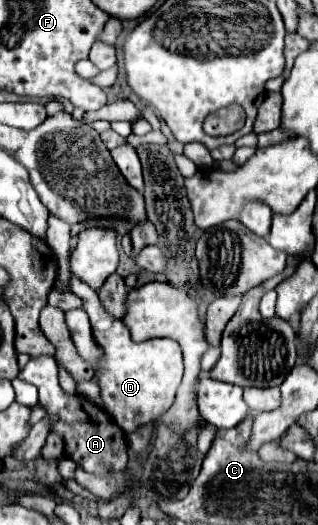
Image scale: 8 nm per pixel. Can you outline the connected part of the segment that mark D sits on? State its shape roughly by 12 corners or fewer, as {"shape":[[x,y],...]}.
{"shape":[[71,278],[105,352],[99,386],[125,432],[175,402],[179,344],[133,342],[123,320]]}

